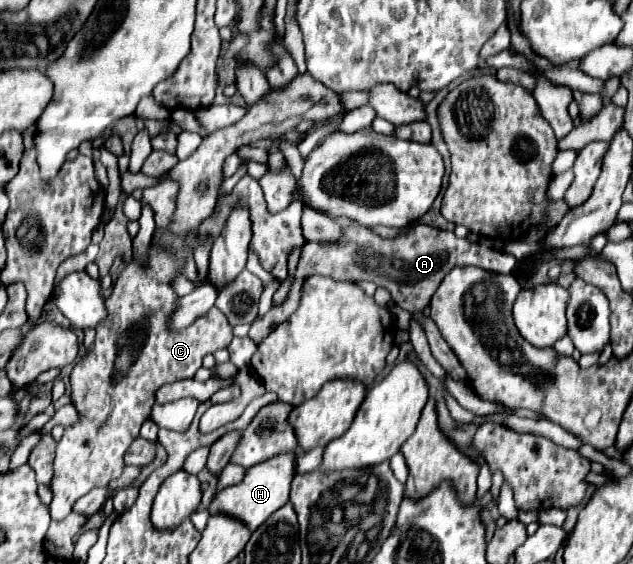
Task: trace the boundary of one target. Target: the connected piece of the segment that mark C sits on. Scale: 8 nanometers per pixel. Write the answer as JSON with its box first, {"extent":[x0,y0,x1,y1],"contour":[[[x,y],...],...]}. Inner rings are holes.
{"extent":[51,242,233,520],"contour":[[[151,242],[147,264],[143,266],[133,258],[117,276],[113,292],[105,300],[107,316],[95,328],[95,344],[71,372],[71,400],[79,412],[79,422],[65,428],[57,444],[51,520],[63,520],[83,494],[93,488],[107,488],[111,480],[123,474],[123,454],[139,436],[139,428],[155,404],[155,392],[163,384],[193,378],[205,354],[231,344],[233,326],[215,306],[185,330],[169,328],[169,316],[179,306],[179,296],[171,284],[181,272],[183,260],[173,256],[167,244]]]}

